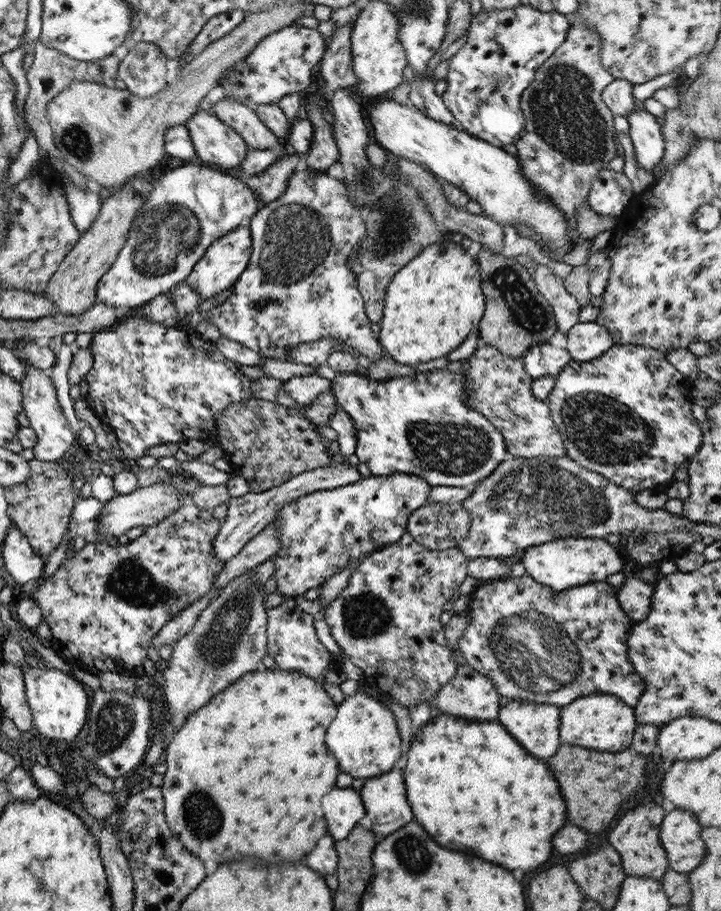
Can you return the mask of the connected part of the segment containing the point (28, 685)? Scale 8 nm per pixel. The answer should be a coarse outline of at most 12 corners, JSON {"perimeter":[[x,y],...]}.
{"perimeter":[[22,671],[32,730],[73,741],[89,718],[83,684]]}

